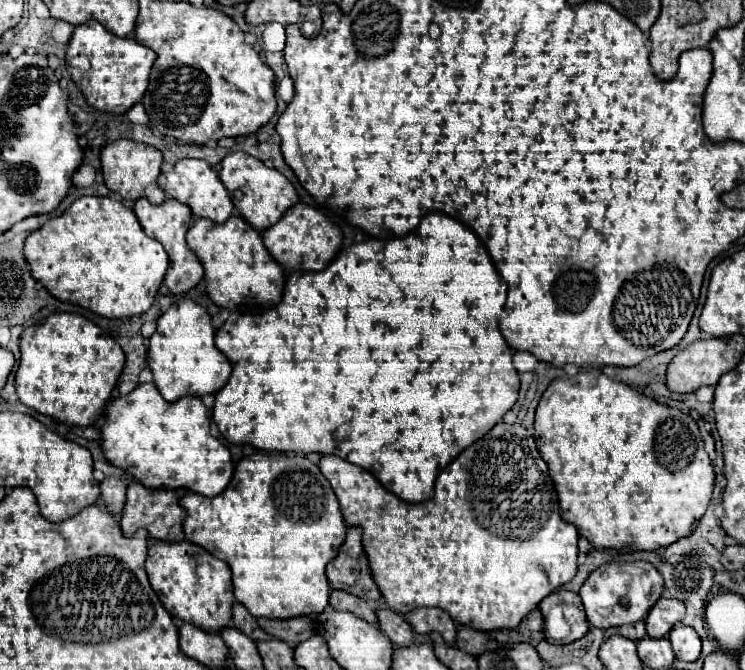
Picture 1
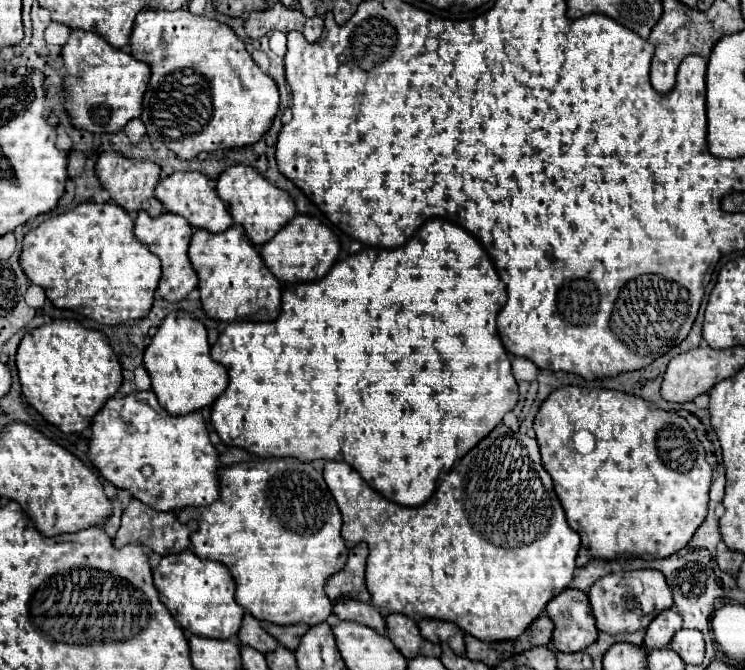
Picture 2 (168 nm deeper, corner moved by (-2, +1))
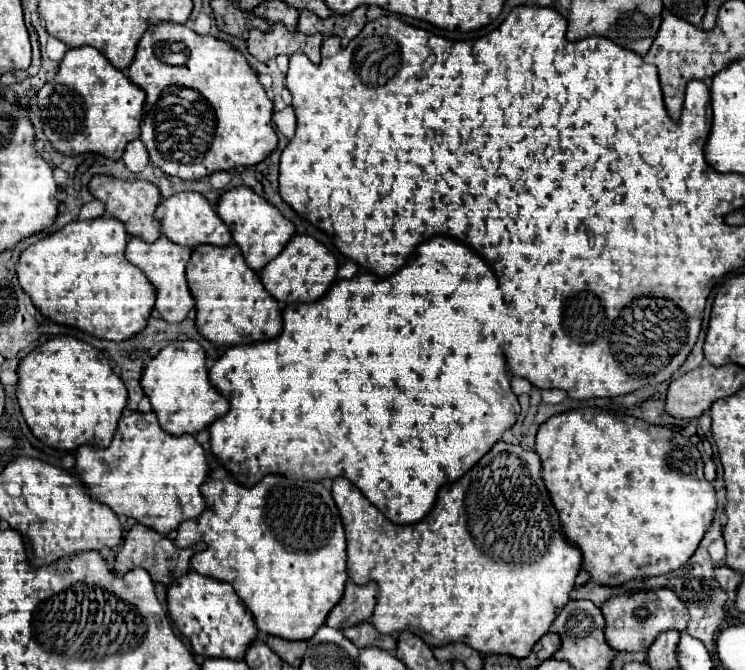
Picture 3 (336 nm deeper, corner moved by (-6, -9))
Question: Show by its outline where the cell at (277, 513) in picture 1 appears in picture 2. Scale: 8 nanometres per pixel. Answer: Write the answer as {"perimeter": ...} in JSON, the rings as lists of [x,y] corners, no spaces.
{"perimeter":[[[275,458],[275,460],[249,460],[249,462],[239,462],[239,464],[233,464],[233,466],[223,466],[221,468],[221,476],[219,476],[219,500],[209,504],[209,506],[197,506],[197,508],[183,508],[179,510],[179,516],[191,516],[195,522],[197,522],[197,530],[191,534],[191,546],[193,546],[193,552],[199,556],[199,558],[207,558],[207,560],[217,560],[221,564],[225,564],[233,578],[235,578],[235,584],[237,584],[237,592],[235,592],[235,600],[237,604],[241,604],[249,614],[253,614],[257,620],[267,620],[267,622],[273,622],[273,624],[281,624],[281,626],[287,626],[287,624],[299,624],[299,622],[305,622],[309,626],[315,626],[315,624],[321,624],[327,620],[327,616],[331,614],[331,600],[325,596],[325,582],[331,574],[339,572],[345,562],[347,562],[347,544],[343,540],[341,535],[341,528],[343,520],[321,472],[317,472],[311,464],[307,462],[299,462],[299,460],[293,460],[293,458]]]}

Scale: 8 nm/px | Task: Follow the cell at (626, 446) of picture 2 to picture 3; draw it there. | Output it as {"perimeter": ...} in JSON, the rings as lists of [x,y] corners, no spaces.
{"perimeter":[[[585,407],[583,410],[571,410],[571,412],[563,412],[557,414],[553,418],[549,418],[545,424],[541,424],[539,432],[537,432],[537,444],[535,444],[535,452],[541,458],[541,478],[551,494],[553,506],[559,514],[565,538],[569,542],[573,542],[575,546],[581,548],[583,554],[583,568],[589,572],[591,580],[601,584],[601,586],[621,586],[633,578],[647,578],[647,576],[661,576],[667,572],[673,572],[677,568],[681,568],[683,564],[687,564],[687,560],[693,556],[693,552],[697,550],[703,534],[709,530],[715,508],[717,508],[717,498],[715,498],[715,490],[713,484],[705,480],[703,476],[703,460],[699,450],[687,442],[681,434],[675,434],[671,428],[665,426],[649,426],[643,420],[637,420],[633,416],[623,416],[617,418],[613,414],[607,414],[596,407]]]}

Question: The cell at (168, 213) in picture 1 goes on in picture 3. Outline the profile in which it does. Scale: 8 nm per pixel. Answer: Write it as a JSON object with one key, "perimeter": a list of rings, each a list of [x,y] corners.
{"perimeter":[[[161,236],[153,244],[143,242],[141,238],[131,238],[129,244],[127,244],[127,250],[125,250],[125,256],[131,264],[139,266],[139,270],[143,270],[143,274],[153,284],[153,288],[157,292],[155,308],[159,310],[161,318],[167,320],[167,322],[181,322],[195,304],[193,296],[187,288],[187,280],[185,280],[185,266],[187,266],[187,260],[191,256],[191,248],[173,244],[165,236]]]}

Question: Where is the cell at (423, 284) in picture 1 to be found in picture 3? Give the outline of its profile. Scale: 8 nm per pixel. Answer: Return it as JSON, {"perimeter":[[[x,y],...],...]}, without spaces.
{"perimeter":[[[433,236],[419,246],[417,260],[407,262],[401,270],[387,278],[377,278],[373,272],[359,272],[351,280],[341,280],[331,290],[309,304],[291,304],[283,310],[283,332],[271,342],[255,342],[249,346],[231,346],[213,364],[209,372],[211,384],[227,398],[229,412],[209,426],[211,452],[221,464],[235,476],[241,486],[255,486],[265,474],[281,474],[297,480],[323,480],[323,478],[349,478],[363,494],[389,518],[393,524],[413,524],[429,514],[435,504],[437,490],[449,482],[455,482],[465,474],[481,456],[485,456],[503,432],[509,430],[519,416],[517,396],[509,386],[509,372],[505,356],[497,344],[493,330],[497,316],[503,310],[503,292],[499,290],[493,270],[477,258],[477,254],[447,236]]]}

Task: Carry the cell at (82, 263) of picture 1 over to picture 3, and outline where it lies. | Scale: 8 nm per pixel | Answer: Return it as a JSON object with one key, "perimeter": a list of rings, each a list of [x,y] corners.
{"perimeter":[[[111,216],[69,222],[65,228],[45,236],[43,240],[21,252],[15,266],[19,284],[25,294],[29,294],[35,308],[55,324],[59,322],[63,326],[73,326],[103,340],[127,340],[147,326],[147,318],[151,316],[151,310],[155,306],[155,288],[151,286],[147,276],[125,258],[127,238],[129,234],[125,232],[125,226]]]}

